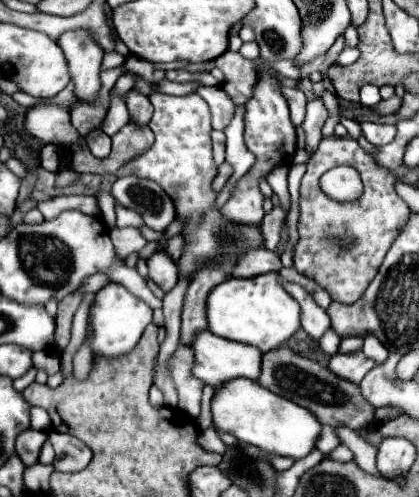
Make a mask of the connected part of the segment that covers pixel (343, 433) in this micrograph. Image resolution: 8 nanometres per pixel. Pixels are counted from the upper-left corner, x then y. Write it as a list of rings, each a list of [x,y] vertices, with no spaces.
[[[338,427],[338,429],[336,429],[336,433],[338,433],[340,441],[342,441],[342,443],[344,443],[352,453],[354,453],[354,461],[356,461],[364,471],[380,475],[380,473],[376,471],[376,447],[374,447],[374,445],[368,445],[368,441],[364,441],[360,435],[354,435],[354,431],[352,431],[352,429],[342,429],[342,427]]]

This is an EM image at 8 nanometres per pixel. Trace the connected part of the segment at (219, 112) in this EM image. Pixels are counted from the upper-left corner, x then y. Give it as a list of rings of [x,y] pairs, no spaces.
[[[200,85],[196,89],[196,93],[204,101],[208,101],[208,105],[210,105],[210,111],[212,111],[212,129],[224,131],[226,125],[232,121],[232,115],[234,115],[234,103],[232,103],[232,99],[224,93],[222,87]]]

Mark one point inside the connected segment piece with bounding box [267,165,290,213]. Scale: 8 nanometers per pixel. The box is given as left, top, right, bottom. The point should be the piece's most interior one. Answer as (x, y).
(277, 178)

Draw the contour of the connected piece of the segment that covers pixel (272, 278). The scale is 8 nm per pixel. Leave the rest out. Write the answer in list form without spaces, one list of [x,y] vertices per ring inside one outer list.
[[[264,273],[250,279],[226,279],[216,285],[206,299],[208,329],[224,339],[254,345],[260,351],[270,351],[286,345],[286,341],[300,329],[300,307],[286,293],[278,281],[278,273]]]

